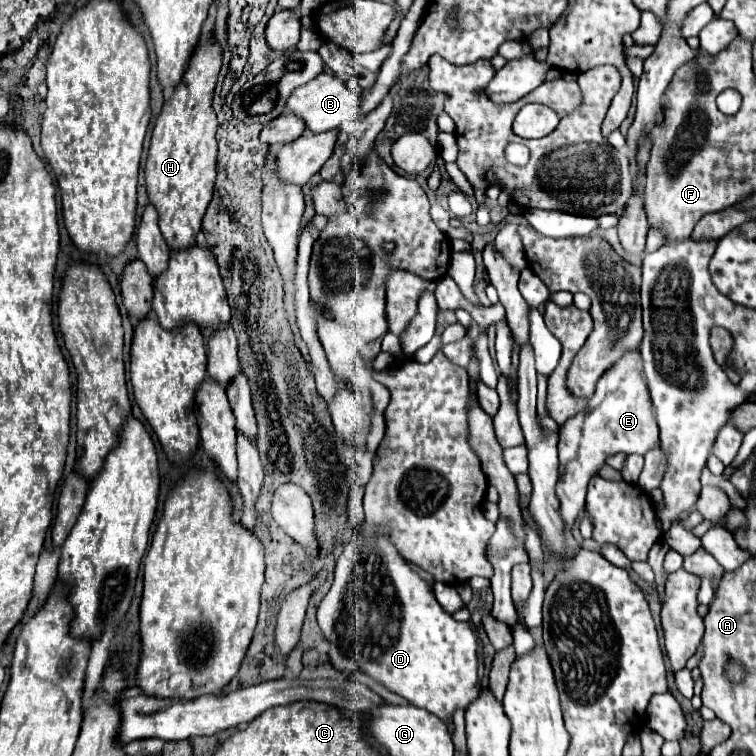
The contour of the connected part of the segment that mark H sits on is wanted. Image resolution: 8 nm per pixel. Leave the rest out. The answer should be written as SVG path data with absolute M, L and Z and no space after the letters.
M210 38L208 44L198 44L190 66L182 76L182 82L174 88L172 98L164 104L146 158L144 180L150 204L158 212L160 232L172 250L186 250L196 244L196 236L202 230L202 218L212 198L216 180L216 114L212 110L212 92L220 72L220 48Z

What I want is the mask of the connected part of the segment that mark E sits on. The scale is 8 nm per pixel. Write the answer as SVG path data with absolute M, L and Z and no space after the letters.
M628 352L620 362L616 362L596 386L596 392L588 404L588 408L574 418L566 420L560 428L560 468L558 468L558 484L556 496L560 500L560 518L564 522L564 530L568 532L578 514L584 510L586 486L592 474L604 464L606 456L616 452L640 454L654 450L658 446L658 426L648 394L646 380L642 376L642 364L638 352Z

